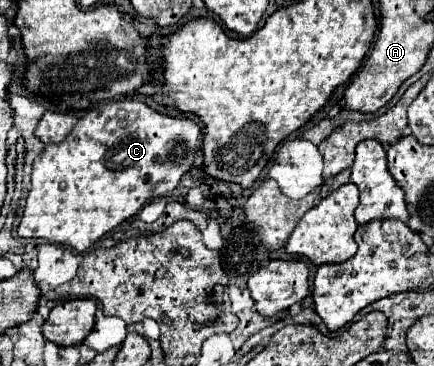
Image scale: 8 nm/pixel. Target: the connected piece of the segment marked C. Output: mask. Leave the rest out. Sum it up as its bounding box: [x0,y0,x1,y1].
[17,100,201,254]

